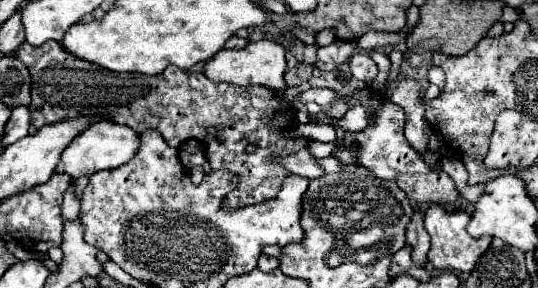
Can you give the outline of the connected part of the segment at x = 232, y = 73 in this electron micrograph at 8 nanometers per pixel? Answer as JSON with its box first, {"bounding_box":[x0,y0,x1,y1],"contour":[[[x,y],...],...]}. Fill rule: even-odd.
{"bounding_box":[203,39,287,91],"contour":[[[261,39],[257,43],[249,41],[245,49],[239,51],[225,51],[221,49],[211,61],[205,63],[203,73],[211,79],[211,81],[225,81],[225,83],[233,83],[233,85],[267,85],[275,91],[285,89],[285,69],[287,69],[287,59],[285,59],[285,45],[279,41],[271,41],[271,39]]]}

